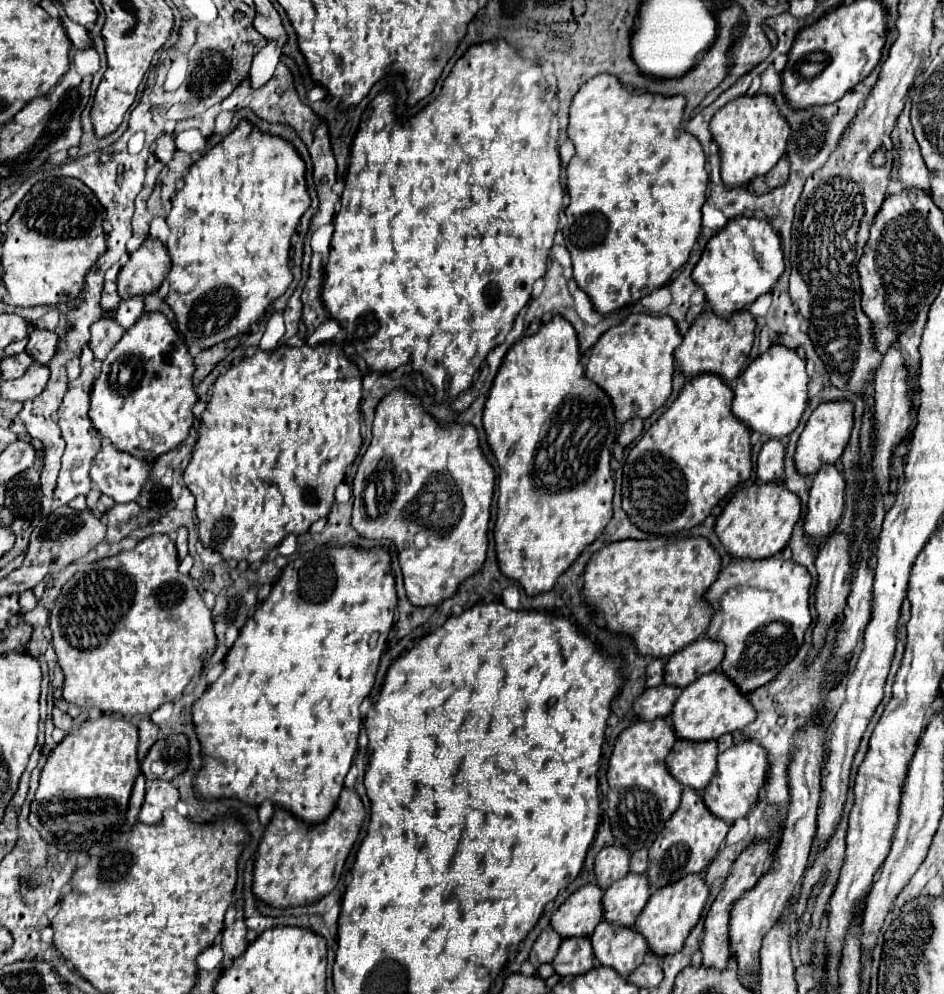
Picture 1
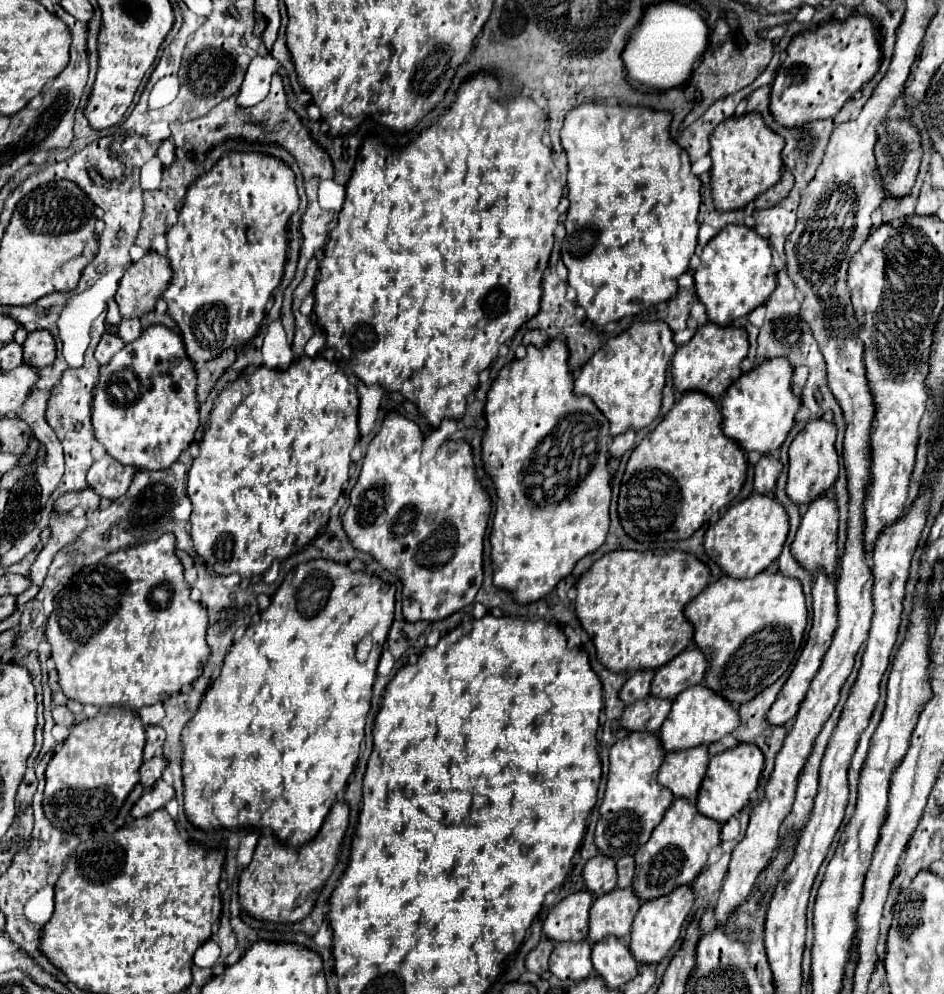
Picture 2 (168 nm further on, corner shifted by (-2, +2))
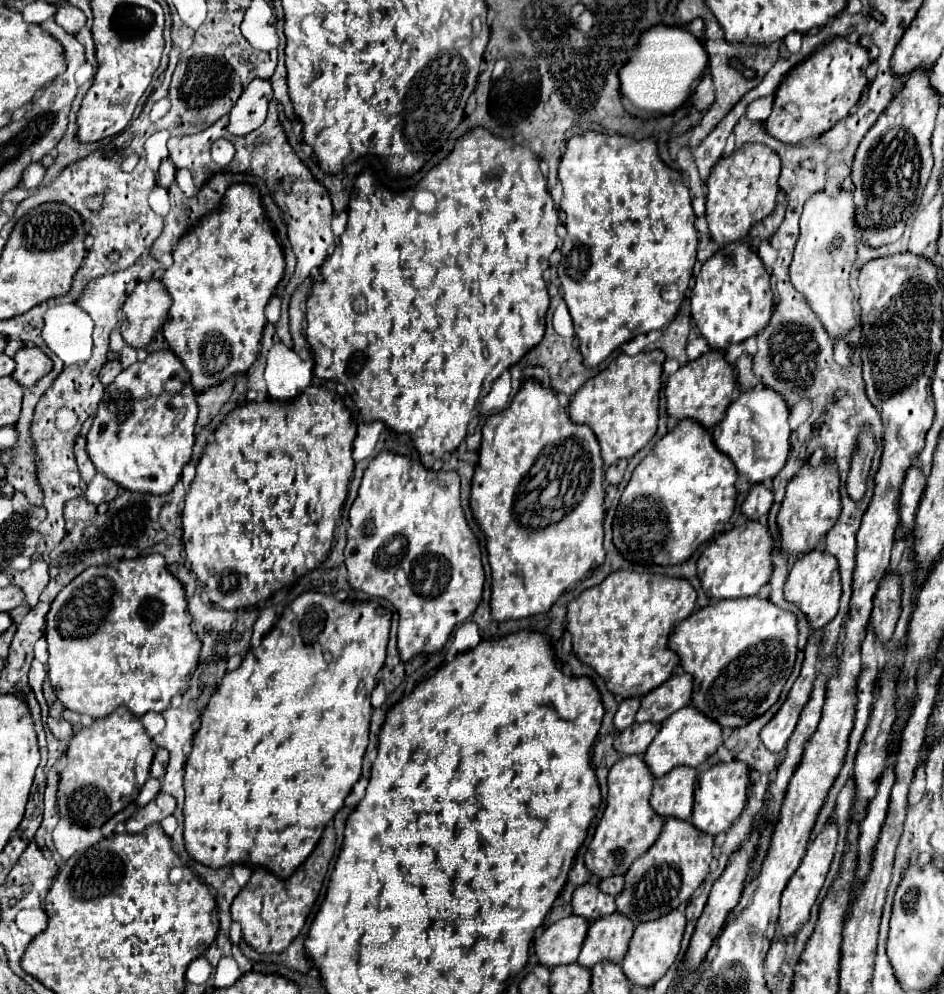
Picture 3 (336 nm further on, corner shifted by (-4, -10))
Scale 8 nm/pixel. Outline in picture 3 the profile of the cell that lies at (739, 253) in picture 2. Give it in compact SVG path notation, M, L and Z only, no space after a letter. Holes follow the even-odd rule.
M734 242L708 258L690 290L690 314L710 348L726 352L732 342L742 342L764 330L772 314L772 284L760 256L746 244Z

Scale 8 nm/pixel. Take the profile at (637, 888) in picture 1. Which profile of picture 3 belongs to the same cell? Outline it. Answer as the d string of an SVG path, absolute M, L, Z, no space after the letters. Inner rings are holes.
M620 912L594 920L588 928L578 964L592 968L600 960L612 960L620 964L626 956L628 942L634 934L634 922Z

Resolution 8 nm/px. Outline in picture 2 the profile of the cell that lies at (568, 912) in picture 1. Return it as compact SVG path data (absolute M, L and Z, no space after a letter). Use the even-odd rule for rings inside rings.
M580 890L556 904L542 924L542 932L552 942L580 942L588 936L588 912L592 894Z

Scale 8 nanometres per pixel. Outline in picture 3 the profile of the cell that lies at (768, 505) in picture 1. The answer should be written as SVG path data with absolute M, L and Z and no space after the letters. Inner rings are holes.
M746 520L740 526L720 534L698 560L698 576L702 580L702 588L710 598L744 598L758 594L760 586L764 586L774 570L772 564L772 548L774 538L766 524L756 520Z

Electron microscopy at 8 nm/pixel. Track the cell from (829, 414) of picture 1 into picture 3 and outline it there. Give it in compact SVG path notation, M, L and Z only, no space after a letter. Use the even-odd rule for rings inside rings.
M824 458L818 466L812 466L808 460L802 464L802 468L798 470L798 474L786 484L786 496L782 500L780 512L778 512L778 528L782 534L782 550L786 550L788 554L796 556L802 552L810 552L818 546L818 542L822 540L822 536L828 532L828 528L832 528L832 524L838 520L840 516L840 474L836 470L836 460L832 458Z

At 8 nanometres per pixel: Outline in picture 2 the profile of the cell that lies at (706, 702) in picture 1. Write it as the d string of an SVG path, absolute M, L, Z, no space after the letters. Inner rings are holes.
M702 684L690 686L686 690L682 690L678 694L678 698L672 700L672 710L658 732L658 740L664 748L664 752L680 752L680 750L688 750L688 748L694 748L700 744L712 744L712 742L718 742L722 736L736 730L736 726L738 726L736 714L738 712L734 708L730 708L730 704L726 704L726 700L722 700L722 696L710 692L706 686L702 686Z

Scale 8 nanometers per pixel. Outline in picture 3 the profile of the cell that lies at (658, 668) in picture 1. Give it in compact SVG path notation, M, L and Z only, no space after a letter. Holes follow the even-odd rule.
M624 698L620 702L620 708L618 708L616 716L614 716L614 726L618 730L624 730L624 728L632 726L636 722L634 718L636 718L638 708L640 708L640 698Z

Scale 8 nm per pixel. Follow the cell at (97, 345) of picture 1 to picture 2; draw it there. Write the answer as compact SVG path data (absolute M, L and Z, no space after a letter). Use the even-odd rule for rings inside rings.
M106 332L106 334L102 336L98 348L96 348L96 360L98 360L102 366L108 364L110 358L112 358L112 356L122 348L122 346L124 346L124 342L122 342L118 336Z

